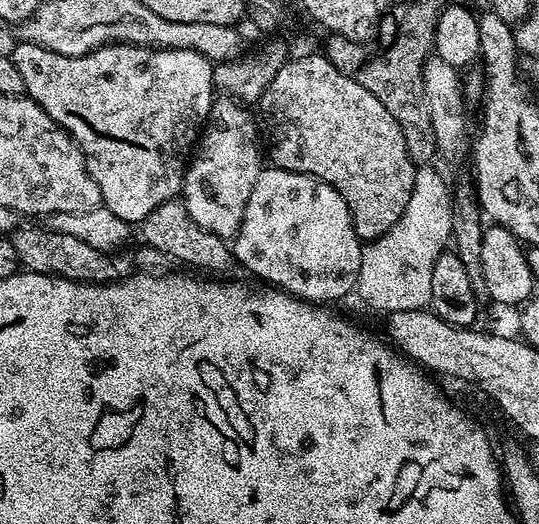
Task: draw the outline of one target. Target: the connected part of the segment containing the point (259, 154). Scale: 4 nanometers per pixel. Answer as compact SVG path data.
M232 97L216 98L211 104L210 116L197 140L197 146L190 156L187 170L183 172L183 189L181 198L189 209L189 217L205 229L231 241L239 233L239 226L245 213L245 205L249 205L249 193L253 193L253 185L257 181L259 172L265 163L265 155L261 150L261 131L251 120L246 106L238 99Z

